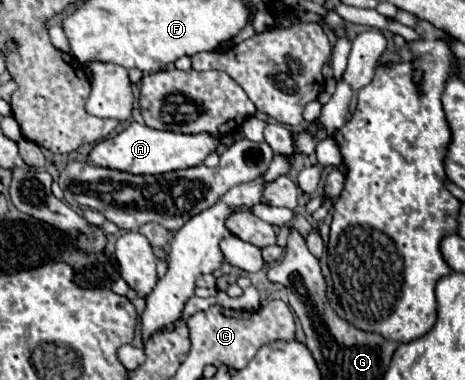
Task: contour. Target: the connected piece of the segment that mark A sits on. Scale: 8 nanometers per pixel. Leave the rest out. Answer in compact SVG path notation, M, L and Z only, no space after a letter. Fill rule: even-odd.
M132 122L118 136L96 144L90 154L90 160L96 166L114 168L130 174L164 174L180 168L200 166L206 160L206 156L218 148L218 144L220 138L214 134L174 134Z

